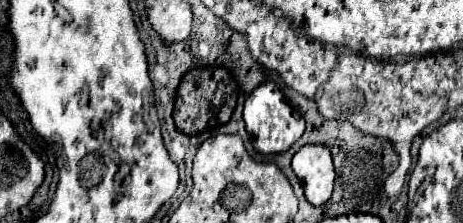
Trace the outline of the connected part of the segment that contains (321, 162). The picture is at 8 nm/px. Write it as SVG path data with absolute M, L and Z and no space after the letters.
M320 144L302 146L292 158L292 168L310 204L322 206L330 200L336 174L334 174L330 150L326 146Z

